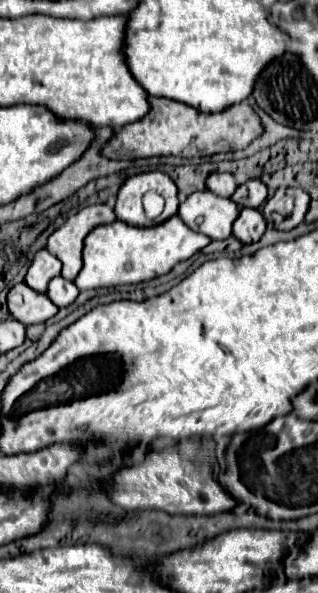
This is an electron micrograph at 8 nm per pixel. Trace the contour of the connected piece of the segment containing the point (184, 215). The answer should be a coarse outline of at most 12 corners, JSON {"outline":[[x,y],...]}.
{"outline":[[210,190],[190,194],[178,208],[186,226],[226,240],[240,208]]}

